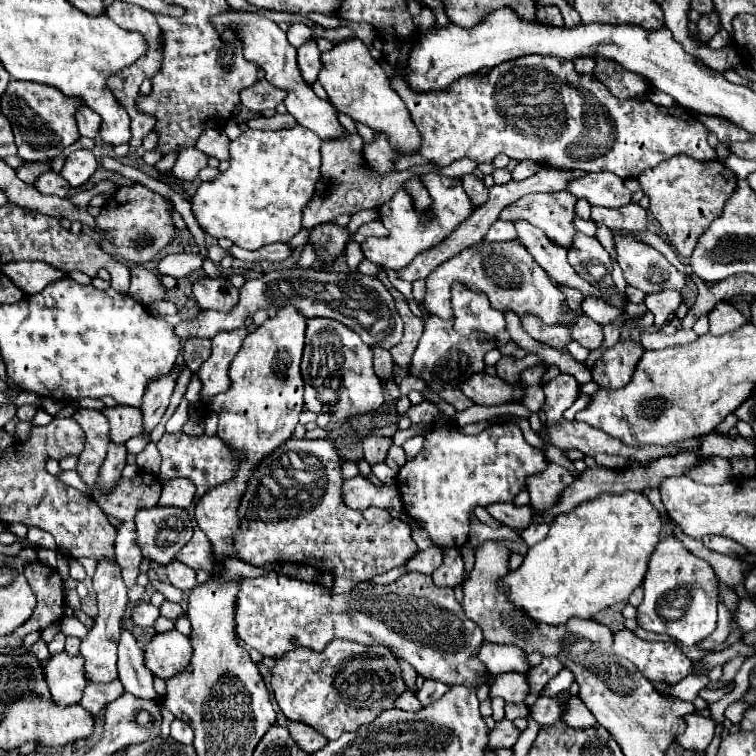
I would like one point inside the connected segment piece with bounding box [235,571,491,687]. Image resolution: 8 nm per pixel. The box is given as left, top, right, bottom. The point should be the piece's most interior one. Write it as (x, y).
(421, 623)

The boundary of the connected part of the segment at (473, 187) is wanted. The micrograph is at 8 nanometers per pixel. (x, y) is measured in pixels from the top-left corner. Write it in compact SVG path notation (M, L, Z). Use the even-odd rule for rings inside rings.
M463 175L461 181L463 181L465 193L469 195L469 199L471 199L471 203L473 203L475 207L479 207L481 203L485 203L485 201L489 199L489 189L487 189L487 187L483 185L483 181L477 179L475 175Z

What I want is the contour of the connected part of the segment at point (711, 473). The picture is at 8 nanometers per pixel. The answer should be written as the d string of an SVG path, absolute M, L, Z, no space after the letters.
M709 459L709 463L701 463L689 471L689 477L703 485L719 485L733 479L733 467L727 459Z

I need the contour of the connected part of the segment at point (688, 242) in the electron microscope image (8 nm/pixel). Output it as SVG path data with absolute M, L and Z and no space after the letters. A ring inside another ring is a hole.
M677 155L649 171L643 171L639 175L639 183L643 193L649 195L651 213L681 257L693 255L697 239L709 227L709 223L721 215L725 201L737 189L735 173L721 161L693 161L689 155Z

